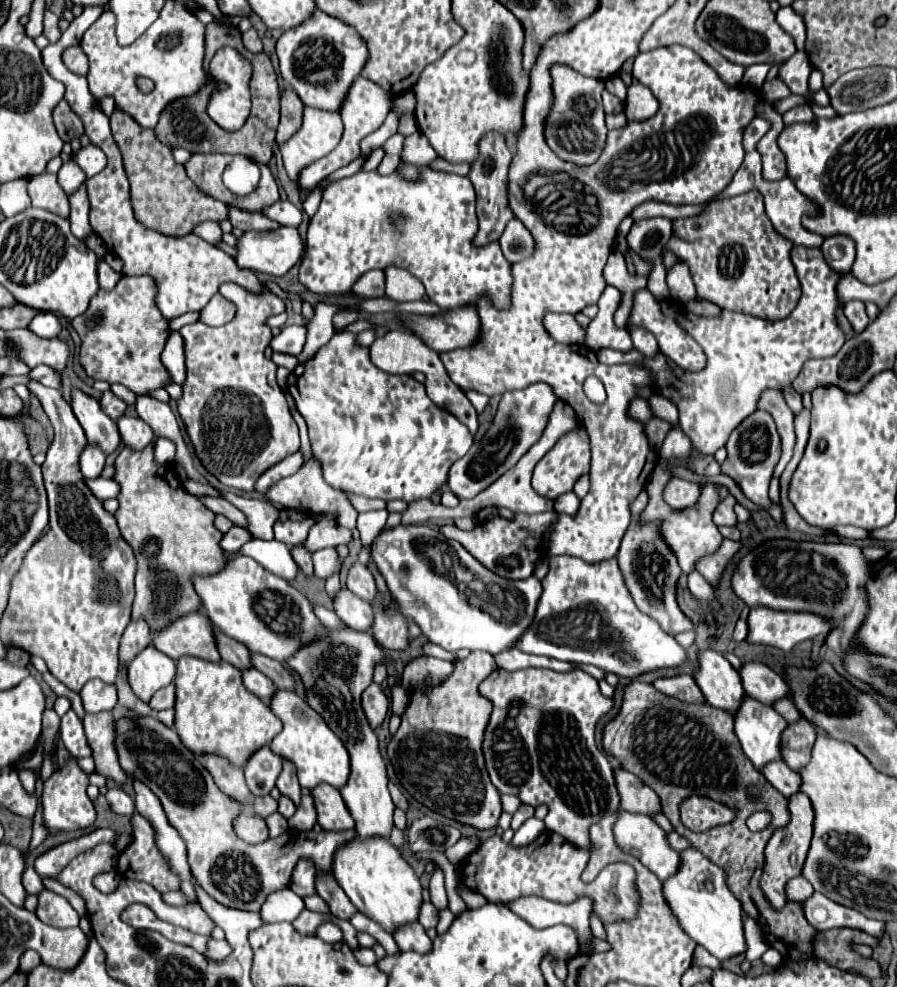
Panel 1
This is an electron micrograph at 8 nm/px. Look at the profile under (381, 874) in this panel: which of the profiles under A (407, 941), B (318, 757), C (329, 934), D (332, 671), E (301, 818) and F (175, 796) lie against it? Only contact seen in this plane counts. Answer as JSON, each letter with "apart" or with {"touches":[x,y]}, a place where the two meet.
{"A":{"touches":[404,926]},"B":"apart","C":"apart","D":{"touches":[372,837]},"E":"apart","F":{"touches":[336,852]}}

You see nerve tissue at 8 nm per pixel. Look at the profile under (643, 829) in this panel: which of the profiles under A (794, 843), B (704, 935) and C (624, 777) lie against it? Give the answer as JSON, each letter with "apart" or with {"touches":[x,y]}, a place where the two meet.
{"A":"apart","B":{"touches":[679,867]},"C":{"touches":[636,813]}}

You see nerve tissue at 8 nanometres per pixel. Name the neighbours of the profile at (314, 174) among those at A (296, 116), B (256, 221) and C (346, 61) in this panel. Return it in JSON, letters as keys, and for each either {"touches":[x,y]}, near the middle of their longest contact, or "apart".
{"A":"apart","B":"apart","C":{"touches":[348,92]}}

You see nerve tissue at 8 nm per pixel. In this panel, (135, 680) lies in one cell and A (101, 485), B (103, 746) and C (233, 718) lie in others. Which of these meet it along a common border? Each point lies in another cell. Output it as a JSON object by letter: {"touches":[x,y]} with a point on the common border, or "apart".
{"A":"apart","B":"apart","C":{"touches":[175,671]}}

